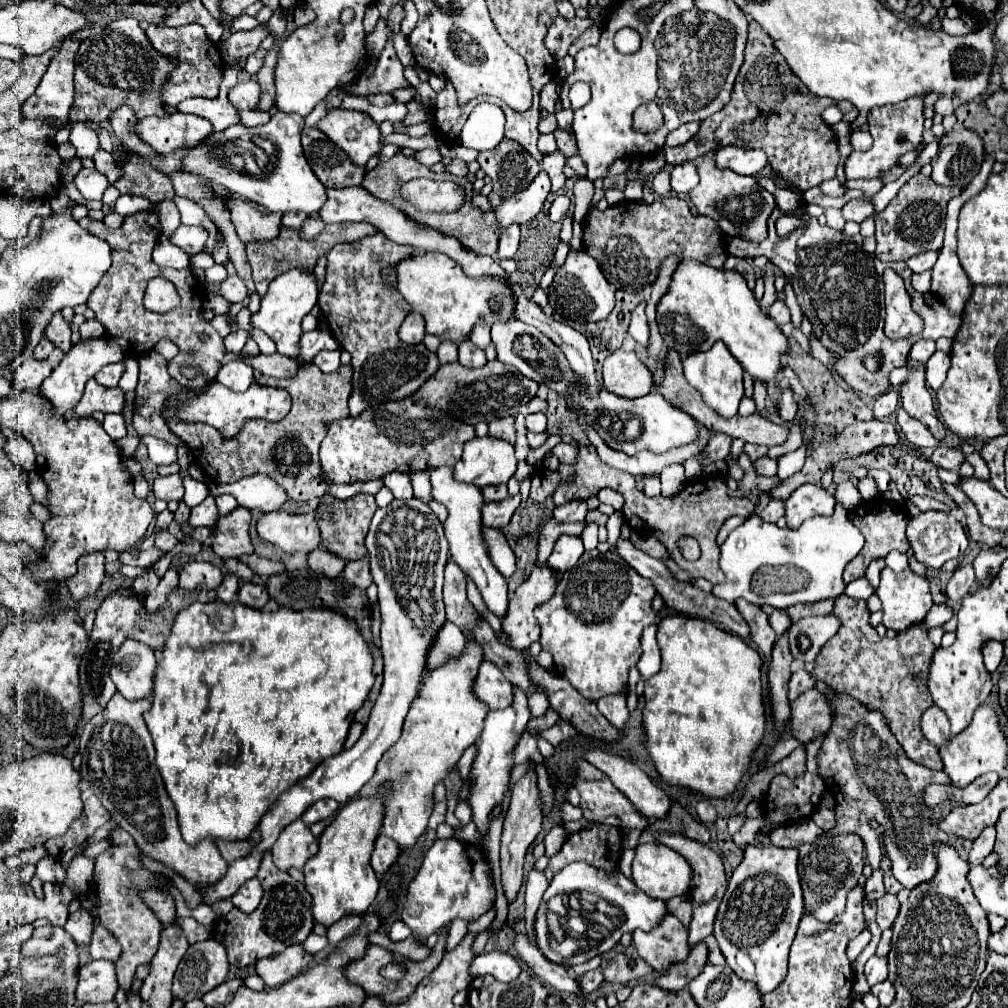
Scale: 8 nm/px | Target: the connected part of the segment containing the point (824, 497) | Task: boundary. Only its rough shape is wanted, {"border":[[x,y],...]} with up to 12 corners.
{"border":[[816,484],[786,500],[788,528],[814,516],[832,516],[836,500]]}

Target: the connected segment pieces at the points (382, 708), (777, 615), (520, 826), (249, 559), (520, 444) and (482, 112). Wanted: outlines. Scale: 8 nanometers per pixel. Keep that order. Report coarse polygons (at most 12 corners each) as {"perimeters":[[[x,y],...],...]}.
{"perimeters":[[[418,498],[366,536],[384,684],[360,740],[260,820],[276,842],[316,800],[344,804],[400,738],[446,622],[448,542]],[[782,610],[770,614],[770,626],[780,636],[790,628],[790,618]],[[532,774],[512,788],[502,832],[502,886],[512,902],[542,812]],[[258,554],[240,558],[258,576],[284,572],[282,562]],[[516,414],[516,448],[530,448],[524,416]],[[478,104],[456,138],[476,152],[504,138],[506,116],[496,104]]]}

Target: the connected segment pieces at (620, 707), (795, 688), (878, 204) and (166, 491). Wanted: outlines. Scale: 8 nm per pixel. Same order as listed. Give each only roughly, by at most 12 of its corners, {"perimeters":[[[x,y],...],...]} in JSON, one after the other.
{"perimeters":[[[608,694],[598,710],[616,728],[628,718],[626,694]],[[804,668],[790,678],[790,694],[794,700],[802,692],[814,688],[814,678]],[[910,168],[896,182],[886,184],[870,200],[874,214],[880,214],[896,192],[912,178],[920,168]],[[180,474],[158,476],[152,492],[158,500],[182,500]]]}

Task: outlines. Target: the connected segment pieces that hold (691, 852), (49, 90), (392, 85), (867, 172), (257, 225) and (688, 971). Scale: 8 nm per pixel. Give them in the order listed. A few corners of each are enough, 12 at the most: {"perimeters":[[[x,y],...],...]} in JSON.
{"perimeters":[[[656,834],[694,870],[690,898],[714,900],[728,884],[722,858],[682,834]],[[66,38],[36,92],[27,119],[67,122],[74,104],[74,56]],[[388,28],[388,42],[370,78],[358,78],[346,92],[368,96],[410,88],[402,74]],[[922,100],[868,114],[874,144],[852,152],[846,178],[878,178],[922,144]],[[234,198],[230,216],[244,244],[272,242],[282,214]],[[708,946],[692,948],[686,962],[672,966],[654,984],[678,992],[702,972]]]}

